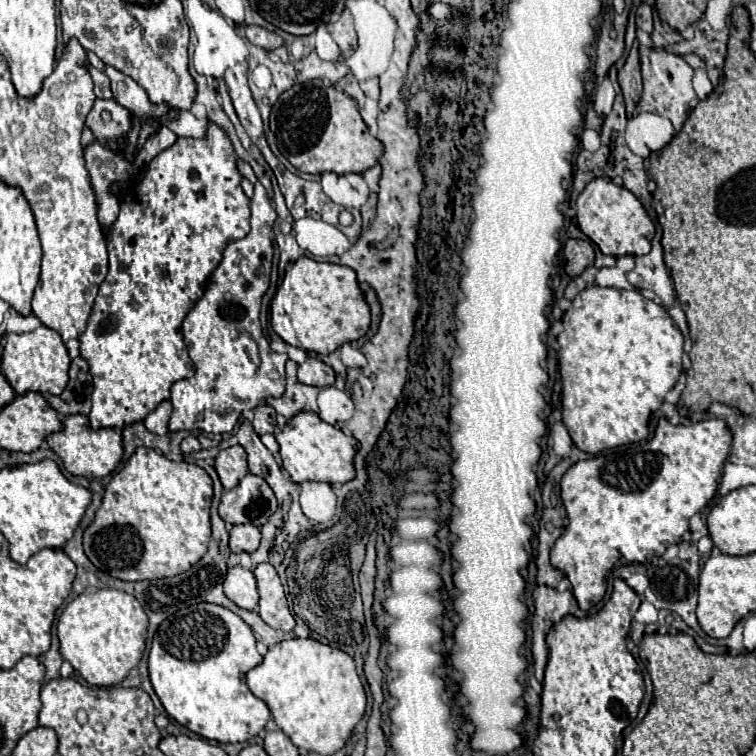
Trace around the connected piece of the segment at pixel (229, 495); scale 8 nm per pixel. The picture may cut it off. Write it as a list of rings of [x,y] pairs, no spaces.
[[[247,474],[235,488],[223,492],[219,516],[229,524],[253,524],[261,528],[277,510],[277,500],[269,484],[255,474]]]

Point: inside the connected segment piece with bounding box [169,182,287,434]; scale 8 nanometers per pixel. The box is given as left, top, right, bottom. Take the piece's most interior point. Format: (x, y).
(235, 369)

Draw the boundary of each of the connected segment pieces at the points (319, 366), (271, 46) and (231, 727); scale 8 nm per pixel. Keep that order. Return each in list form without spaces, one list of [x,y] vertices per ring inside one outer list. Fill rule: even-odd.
[[[309,356],[299,366],[299,380],[309,386],[331,386],[335,382],[335,372],[331,366],[327,366],[319,358]]]
[[[247,26],[245,28],[245,36],[247,36],[247,40],[253,44],[253,46],[259,46],[259,48],[263,48],[263,50],[275,50],[275,48],[279,48],[279,46],[283,46],[283,38],[279,36],[279,34],[275,34],[275,32],[269,32],[269,30],[265,30],[265,28],[261,28],[261,26]]]
[[[193,604],[161,622],[149,652],[149,676],[155,694],[159,696],[167,714],[175,718],[181,726],[193,730],[207,740],[235,744],[255,738],[271,718],[267,704],[253,696],[245,682],[245,674],[263,662],[263,656],[257,652],[255,644],[257,640],[253,636],[253,630],[237,614],[217,604]]]

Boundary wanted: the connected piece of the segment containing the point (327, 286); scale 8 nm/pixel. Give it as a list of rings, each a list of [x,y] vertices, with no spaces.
[[[301,256],[291,270],[287,270],[273,298],[271,326],[289,346],[317,354],[331,354],[345,342],[359,340],[367,334],[371,326],[371,310],[357,284],[353,268],[315,262],[309,256]]]

